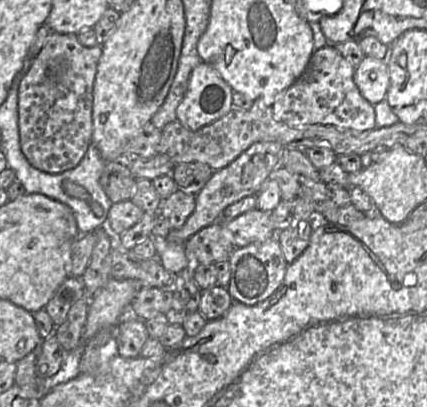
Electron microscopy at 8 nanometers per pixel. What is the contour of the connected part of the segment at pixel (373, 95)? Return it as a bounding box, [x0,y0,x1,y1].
[353,56,390,105]

